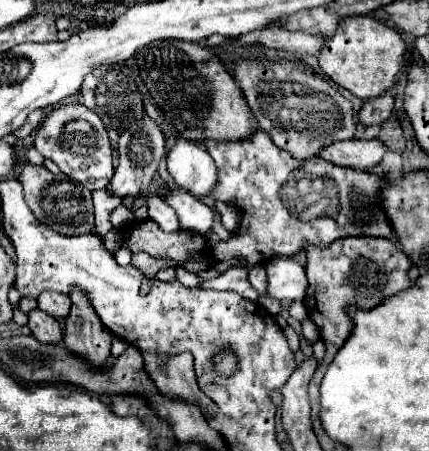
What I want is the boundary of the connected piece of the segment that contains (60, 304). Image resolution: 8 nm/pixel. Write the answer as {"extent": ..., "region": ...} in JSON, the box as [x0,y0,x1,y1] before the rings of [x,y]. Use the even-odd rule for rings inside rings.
{"extent":[37,290,71,318],"region":[[[49,290],[39,294],[37,302],[39,302],[39,308],[43,308],[43,312],[47,312],[47,314],[51,314],[55,318],[65,318],[67,310],[71,306],[71,300],[69,300],[67,294],[49,292]]]}

